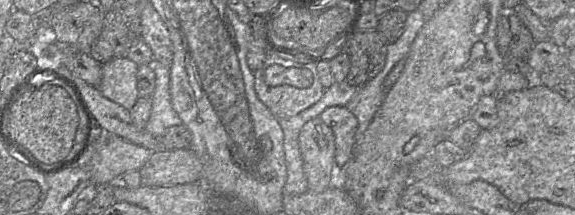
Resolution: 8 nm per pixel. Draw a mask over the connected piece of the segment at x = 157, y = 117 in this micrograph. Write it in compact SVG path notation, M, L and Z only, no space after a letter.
M154 62L156 75L155 89L152 94L152 109L145 129L159 137L171 126L180 125L182 121L173 109L170 97L170 65Z

